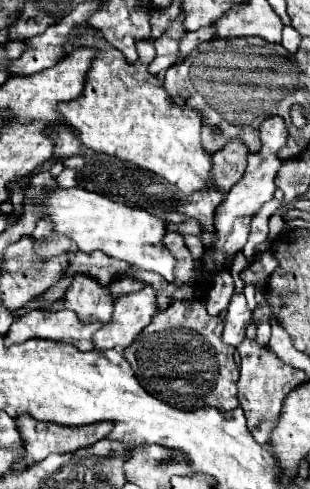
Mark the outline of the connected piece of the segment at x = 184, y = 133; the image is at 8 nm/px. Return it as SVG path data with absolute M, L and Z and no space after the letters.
M76 30L74 36L76 34L80 34L80 38L76 40L74 46L92 46L92 48L100 50L98 58L92 62L92 68L88 70L84 92L72 102L58 104L60 106L58 110L64 116L64 124L68 124L74 132L78 132L82 144L96 152L104 152L104 154L114 156L124 162L132 162L140 168L146 168L146 170L162 176L164 180L174 184L184 196L190 196L190 194L202 192L202 190L210 190L210 188L218 188L214 184L214 176L212 176L212 154L208 154L204 150L202 140L200 140L200 132L204 126L202 112L194 110L194 108L180 108L168 96L160 78L148 72L150 62L156 58L156 50L154 50L152 42L138 42L138 62L128 64L124 54L120 50L114 50L102 38L100 32L86 34L86 30Z

